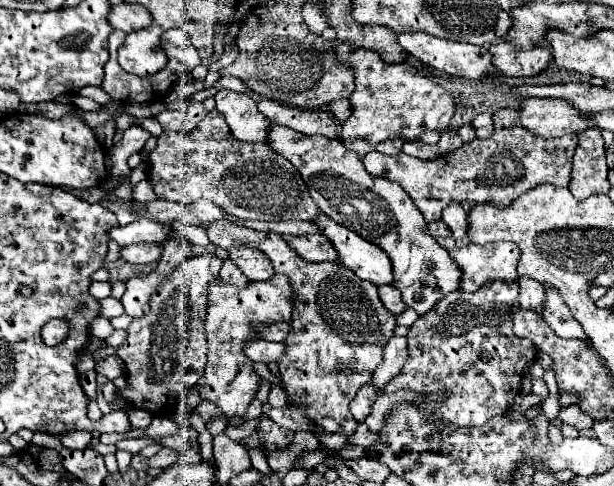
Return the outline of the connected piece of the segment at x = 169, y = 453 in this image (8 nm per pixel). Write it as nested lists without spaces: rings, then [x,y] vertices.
[[[163,447],[157,455],[153,455],[153,457],[147,459],[147,467],[151,467],[151,469],[165,469],[165,467],[175,465],[177,461],[179,461],[179,453],[173,451],[173,449]]]

